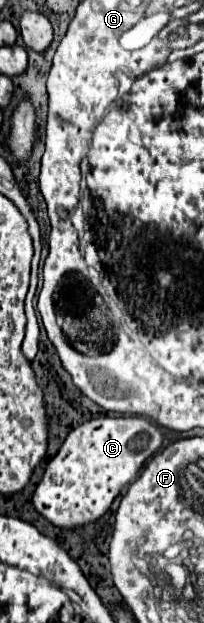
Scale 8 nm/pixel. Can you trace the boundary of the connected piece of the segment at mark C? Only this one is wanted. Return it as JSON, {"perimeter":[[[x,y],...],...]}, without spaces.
{"perimeter":[[[146,417],[90,419],[72,429],[56,457],[50,459],[32,495],[32,505],[44,519],[60,529],[72,531],[96,523],[108,513],[120,491],[136,479],[146,459],[152,457],[160,445],[160,429]]]}

